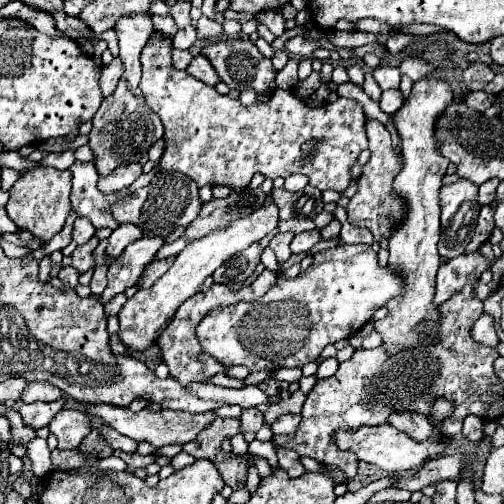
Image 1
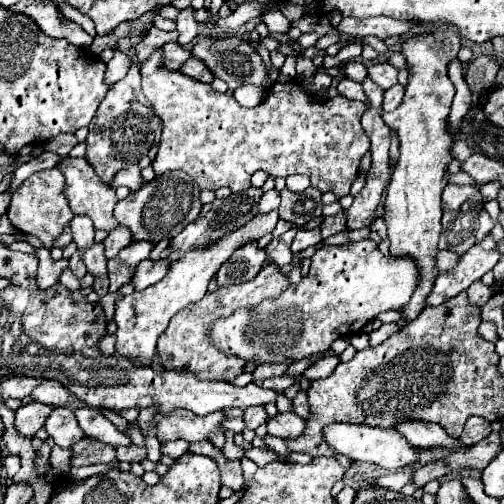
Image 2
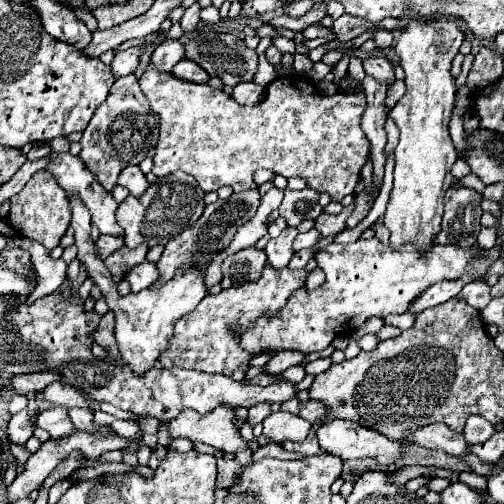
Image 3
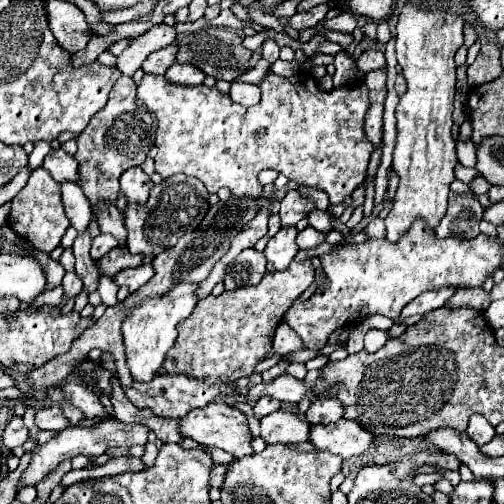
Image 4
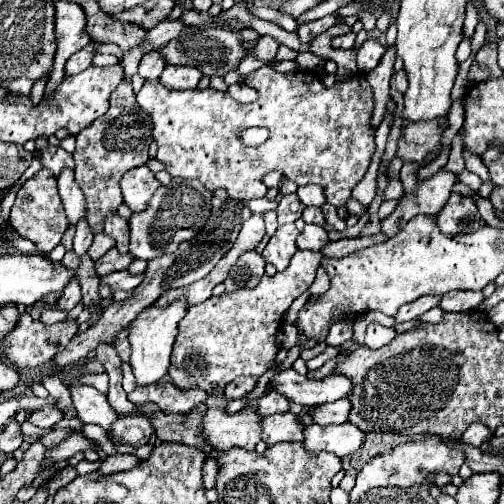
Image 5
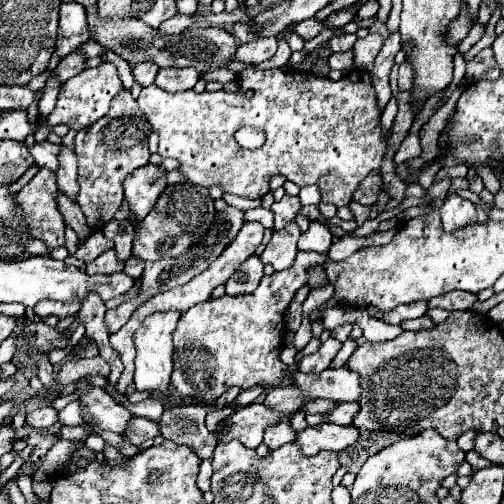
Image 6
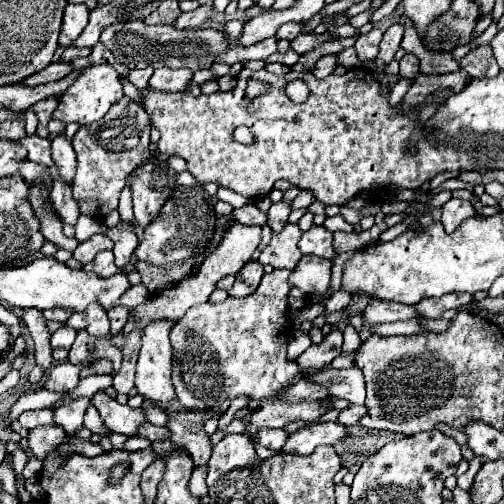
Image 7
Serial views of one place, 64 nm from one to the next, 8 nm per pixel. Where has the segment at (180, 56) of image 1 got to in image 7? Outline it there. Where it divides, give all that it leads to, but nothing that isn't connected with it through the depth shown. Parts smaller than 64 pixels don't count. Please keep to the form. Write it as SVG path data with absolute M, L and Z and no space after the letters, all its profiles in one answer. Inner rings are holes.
M144 68L144 70L130 70L128 72L128 82L134 84L136 88L148 88L148 78L152 76L154 70Z

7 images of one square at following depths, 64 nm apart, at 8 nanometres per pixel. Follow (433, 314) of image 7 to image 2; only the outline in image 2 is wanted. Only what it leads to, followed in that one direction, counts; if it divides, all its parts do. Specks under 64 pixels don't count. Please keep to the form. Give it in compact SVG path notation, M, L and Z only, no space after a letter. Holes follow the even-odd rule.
M478 280L476 284L468 286L466 294L468 294L470 304L478 304L478 308L482 308L488 302L488 298L492 296L492 288L486 286L486 284L482 284L482 280Z

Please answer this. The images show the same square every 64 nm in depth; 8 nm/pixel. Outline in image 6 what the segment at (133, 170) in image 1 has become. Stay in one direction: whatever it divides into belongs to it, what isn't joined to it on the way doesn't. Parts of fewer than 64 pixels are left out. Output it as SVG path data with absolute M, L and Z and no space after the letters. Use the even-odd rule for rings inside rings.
M146 164L136 168L124 180L124 196L128 198L136 220L144 220L144 216L148 216L148 212L156 206L156 200L168 186L166 174L168 172L162 166Z

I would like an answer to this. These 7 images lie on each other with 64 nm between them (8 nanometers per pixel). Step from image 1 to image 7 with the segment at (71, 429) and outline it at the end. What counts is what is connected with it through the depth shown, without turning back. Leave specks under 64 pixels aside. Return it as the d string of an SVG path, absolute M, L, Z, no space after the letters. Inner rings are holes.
M44 408L44 410L30 410L30 412L22 412L18 416L18 422L22 428L36 428L36 426L42 426L42 424L52 424L52 410Z

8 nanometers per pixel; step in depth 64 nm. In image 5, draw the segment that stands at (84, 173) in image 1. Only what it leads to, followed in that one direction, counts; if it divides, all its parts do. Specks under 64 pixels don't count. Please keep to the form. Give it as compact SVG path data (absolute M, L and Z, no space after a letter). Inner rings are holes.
M46 146L44 150L36 150L34 156L42 162L44 168L52 170L54 176L58 176L62 172L62 168L74 168L74 160L72 154L68 154L66 150L62 150L60 146ZM110 214L104 222L104 234L116 240L116 248L120 254L128 254L128 220L118 214Z

